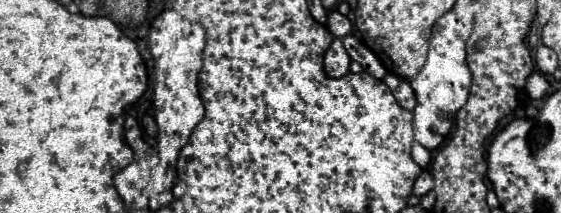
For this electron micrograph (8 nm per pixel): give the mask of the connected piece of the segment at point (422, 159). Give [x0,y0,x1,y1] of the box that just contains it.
[412,142,432,168]

